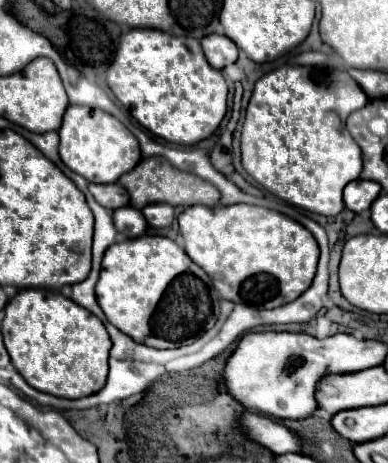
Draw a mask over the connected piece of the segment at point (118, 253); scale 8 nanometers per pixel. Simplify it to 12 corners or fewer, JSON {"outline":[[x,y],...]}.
{"outline":[[167,237],[105,251],[107,321],[141,343],[169,279],[189,271]]}

